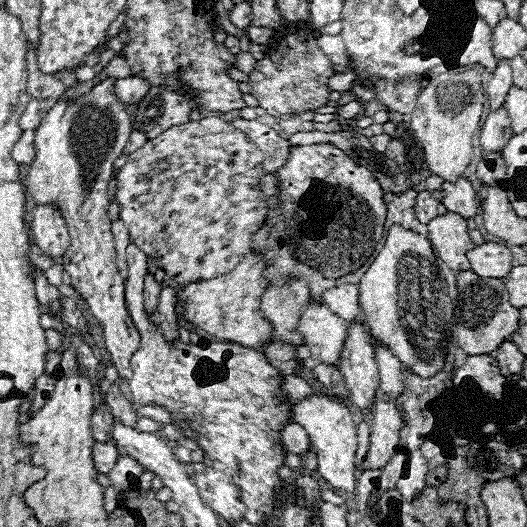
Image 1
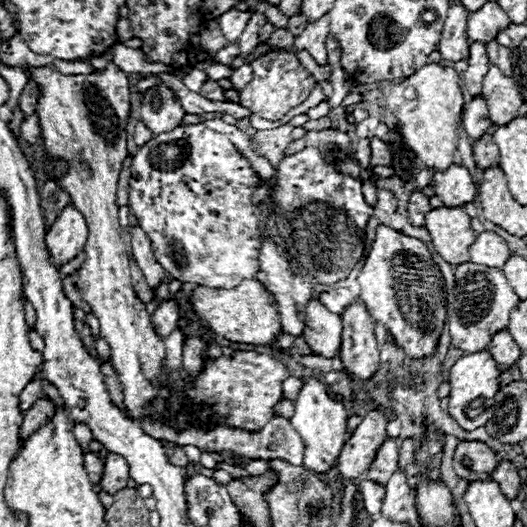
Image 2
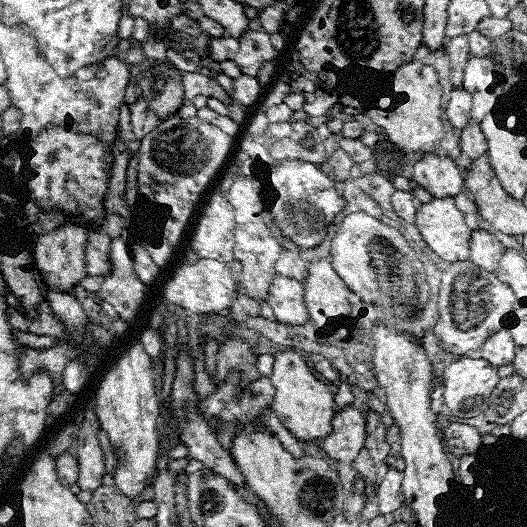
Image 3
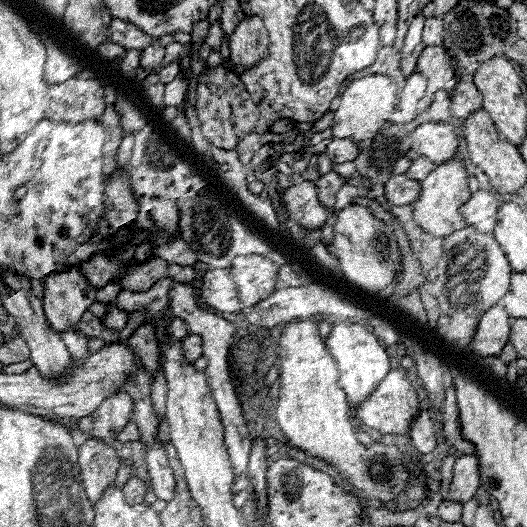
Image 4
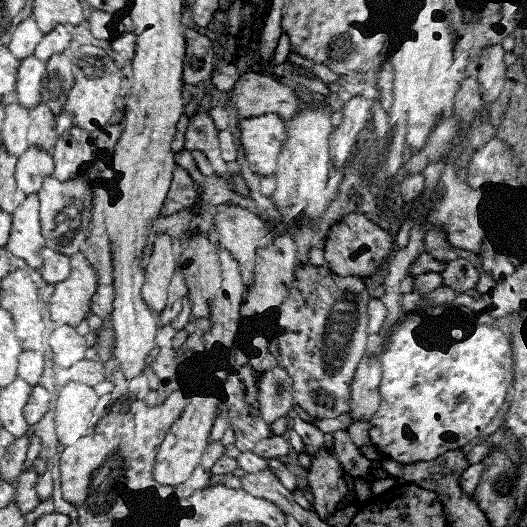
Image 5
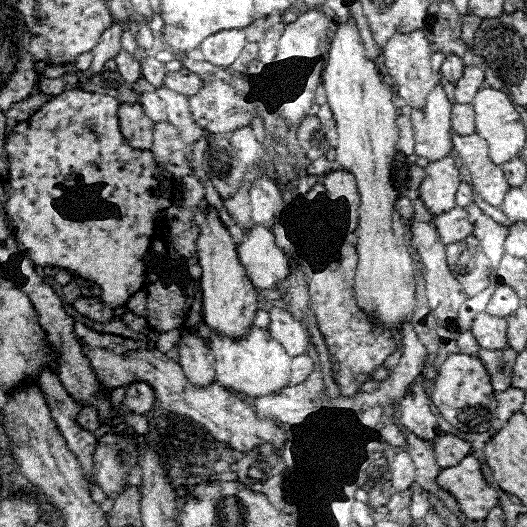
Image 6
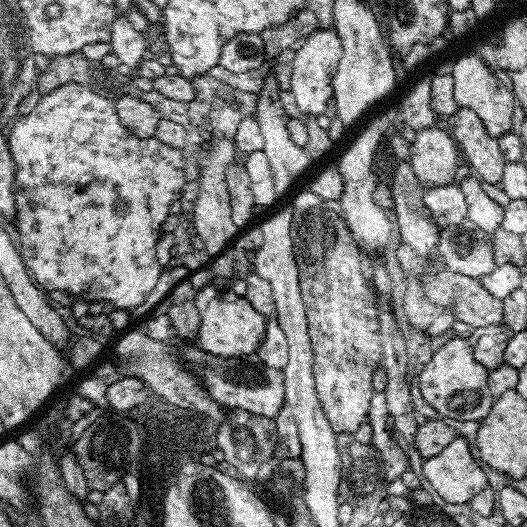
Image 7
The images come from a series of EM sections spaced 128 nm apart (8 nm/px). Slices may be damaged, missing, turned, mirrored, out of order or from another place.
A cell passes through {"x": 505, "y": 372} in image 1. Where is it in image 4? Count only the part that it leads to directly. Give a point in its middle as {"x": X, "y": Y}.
{"x": 492, "y": 334}

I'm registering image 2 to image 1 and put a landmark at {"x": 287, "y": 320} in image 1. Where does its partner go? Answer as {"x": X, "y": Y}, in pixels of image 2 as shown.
{"x": 306, "y": 327}

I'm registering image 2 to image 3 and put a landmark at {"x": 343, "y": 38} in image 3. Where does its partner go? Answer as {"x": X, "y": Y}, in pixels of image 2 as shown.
{"x": 365, "y": 29}

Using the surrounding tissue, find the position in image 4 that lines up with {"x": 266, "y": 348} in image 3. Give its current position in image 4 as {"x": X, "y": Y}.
{"x": 332, "y": 324}

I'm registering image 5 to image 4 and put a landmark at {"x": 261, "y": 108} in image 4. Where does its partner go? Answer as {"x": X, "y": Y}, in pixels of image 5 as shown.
{"x": 177, "y": 411}

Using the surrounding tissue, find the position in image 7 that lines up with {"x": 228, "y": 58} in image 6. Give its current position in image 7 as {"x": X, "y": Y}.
{"x": 244, "y": 71}

